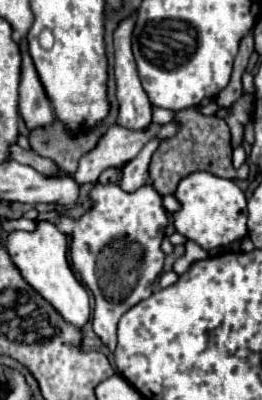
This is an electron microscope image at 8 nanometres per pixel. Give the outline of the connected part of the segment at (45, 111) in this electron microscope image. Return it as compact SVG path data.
M25 39L21 41L23 51L23 65L21 65L21 87L19 87L19 111L29 131L37 127L47 127L53 123L53 111L51 103L45 95L45 89L37 77L37 71L33 67L33 61L27 53Z

